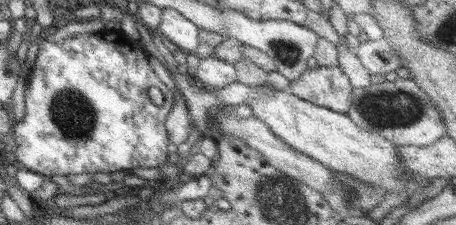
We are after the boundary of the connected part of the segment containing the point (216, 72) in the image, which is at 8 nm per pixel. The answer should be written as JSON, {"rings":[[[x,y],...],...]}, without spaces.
{"rings":[[[214,56],[202,58],[192,77],[198,78],[206,90],[216,91],[235,81],[235,66]]]}

